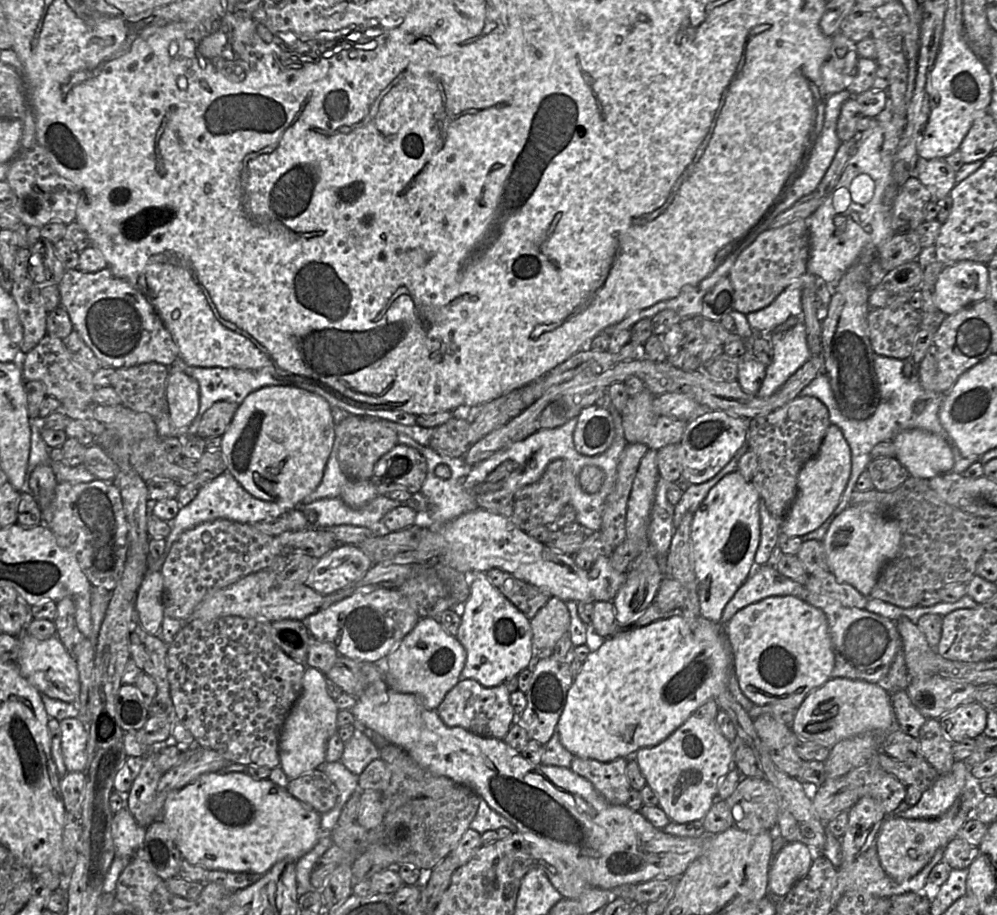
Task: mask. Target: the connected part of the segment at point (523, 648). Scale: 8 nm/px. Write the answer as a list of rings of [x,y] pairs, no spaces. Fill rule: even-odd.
[[[485,573],[471,574],[470,594],[459,610],[461,623],[455,636],[466,652],[460,680],[473,679],[484,687],[494,687],[527,668],[533,653],[530,620],[490,583]]]

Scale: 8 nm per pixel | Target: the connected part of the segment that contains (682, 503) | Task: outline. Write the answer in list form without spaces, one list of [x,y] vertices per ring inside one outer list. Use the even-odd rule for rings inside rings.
[[[743,445],[738,450],[736,455],[730,460],[730,462],[724,466],[713,478],[704,483],[688,485],[688,488],[683,493],[681,500],[674,507],[674,530],[680,525],[683,517],[686,514],[694,514],[696,512],[711,488],[713,488],[727,474],[737,471],[737,465],[740,457],[748,450],[748,445]]]

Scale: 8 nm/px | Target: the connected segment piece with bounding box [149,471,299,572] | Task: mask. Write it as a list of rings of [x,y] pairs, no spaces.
[[[225,471],[213,480],[203,484],[199,488],[196,497],[189,504],[180,508],[178,514],[170,522],[171,532],[166,538],[164,552],[155,563],[151,563],[149,570],[160,572],[173,543],[183,532],[192,529],[201,523],[216,519],[228,519],[248,524],[272,521],[286,514],[288,511],[295,509],[298,505],[299,504],[295,505],[289,502],[270,502],[258,499],[247,492],[230,472]]]

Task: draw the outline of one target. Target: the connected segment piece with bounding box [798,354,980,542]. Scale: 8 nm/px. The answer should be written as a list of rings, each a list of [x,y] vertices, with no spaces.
[[[874,355],[874,369],[879,383],[879,404],[876,411],[865,420],[849,419],[840,412],[831,389],[829,378],[825,373],[820,374],[813,379],[798,395],[801,397],[816,397],[825,404],[829,411],[831,424],[836,425],[841,429],[849,444],[852,463],[851,474],[838,506],[818,529],[801,537],[803,542],[808,540],[823,540],[824,535],[833,520],[849,506],[850,497],[855,490],[856,482],[861,473],[867,469],[867,466],[871,461],[870,452],[872,448],[878,443],[892,441],[901,431],[908,429],[923,429],[945,439],[951,446],[953,452],[954,466],[951,471],[953,473],[962,474],[970,465],[979,462],[980,456],[964,457],[948,432],[941,425],[939,410],[945,395],[925,391],[919,382],[918,373],[912,374],[910,378],[905,377],[902,372],[903,364],[904,362],[901,359]]]

